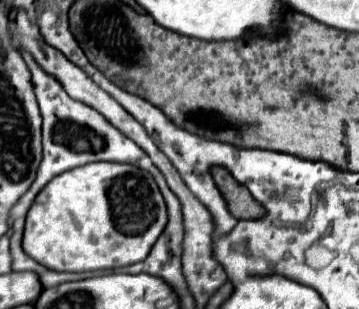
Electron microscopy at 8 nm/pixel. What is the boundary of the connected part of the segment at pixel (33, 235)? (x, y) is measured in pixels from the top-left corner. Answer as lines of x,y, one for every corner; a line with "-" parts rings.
88,163
54,177
36,197
26,217
22,247
38,263
54,271
118,269
144,261
168,223
164,197
148,171
124,163

